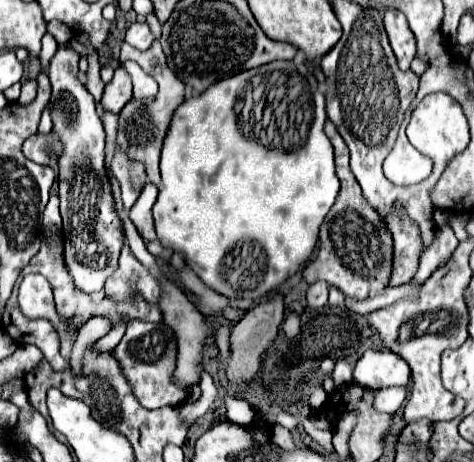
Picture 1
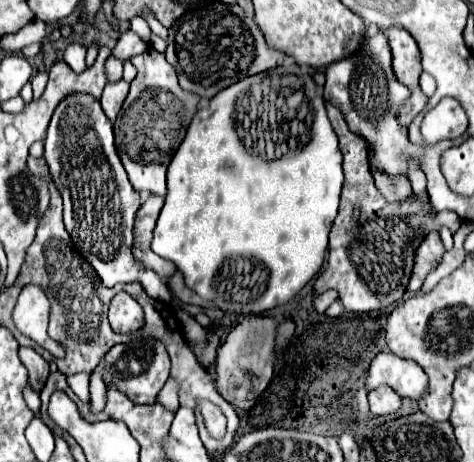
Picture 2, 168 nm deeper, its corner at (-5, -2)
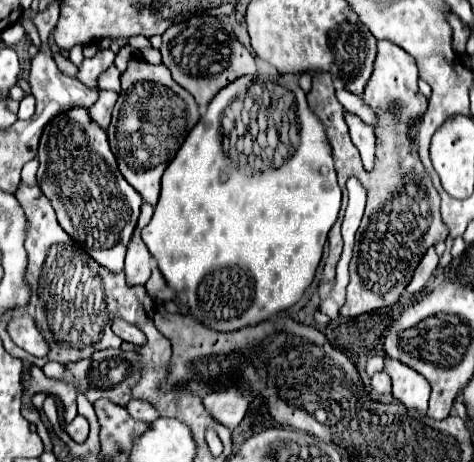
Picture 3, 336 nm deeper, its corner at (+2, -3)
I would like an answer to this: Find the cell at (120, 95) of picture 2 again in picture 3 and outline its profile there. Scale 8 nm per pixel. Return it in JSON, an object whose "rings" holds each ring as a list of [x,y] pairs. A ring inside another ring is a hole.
{"rings":[[[99,91],[97,103],[89,109],[91,121],[97,123],[101,129],[107,129],[107,127],[109,127],[111,111],[113,111],[115,101],[117,101],[117,93],[115,93],[115,91]]]}

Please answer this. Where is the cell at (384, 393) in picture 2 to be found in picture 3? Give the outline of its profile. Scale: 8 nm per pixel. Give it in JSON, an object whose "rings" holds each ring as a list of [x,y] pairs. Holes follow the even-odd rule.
{"rings":[[[377,371],[371,377],[371,387],[377,393],[391,393],[391,377],[385,371]]]}

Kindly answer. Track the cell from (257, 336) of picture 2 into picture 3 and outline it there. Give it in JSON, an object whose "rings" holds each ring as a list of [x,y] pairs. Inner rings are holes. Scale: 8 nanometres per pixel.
{"rings":[[[227,389],[227,391],[217,391],[217,393],[209,393],[203,399],[203,405],[207,409],[207,413],[221,425],[235,429],[249,407],[251,397],[239,389]]]}

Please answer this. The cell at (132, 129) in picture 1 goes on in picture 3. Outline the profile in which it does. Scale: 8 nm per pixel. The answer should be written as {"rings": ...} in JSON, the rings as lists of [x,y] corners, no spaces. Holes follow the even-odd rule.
{"rings":[[[135,59],[121,75],[121,91],[113,109],[107,137],[111,151],[117,157],[121,175],[147,203],[157,203],[161,175],[199,117],[201,115],[195,99],[171,79],[171,71],[165,65],[151,65]],[[141,111],[145,115],[141,115]]]}

